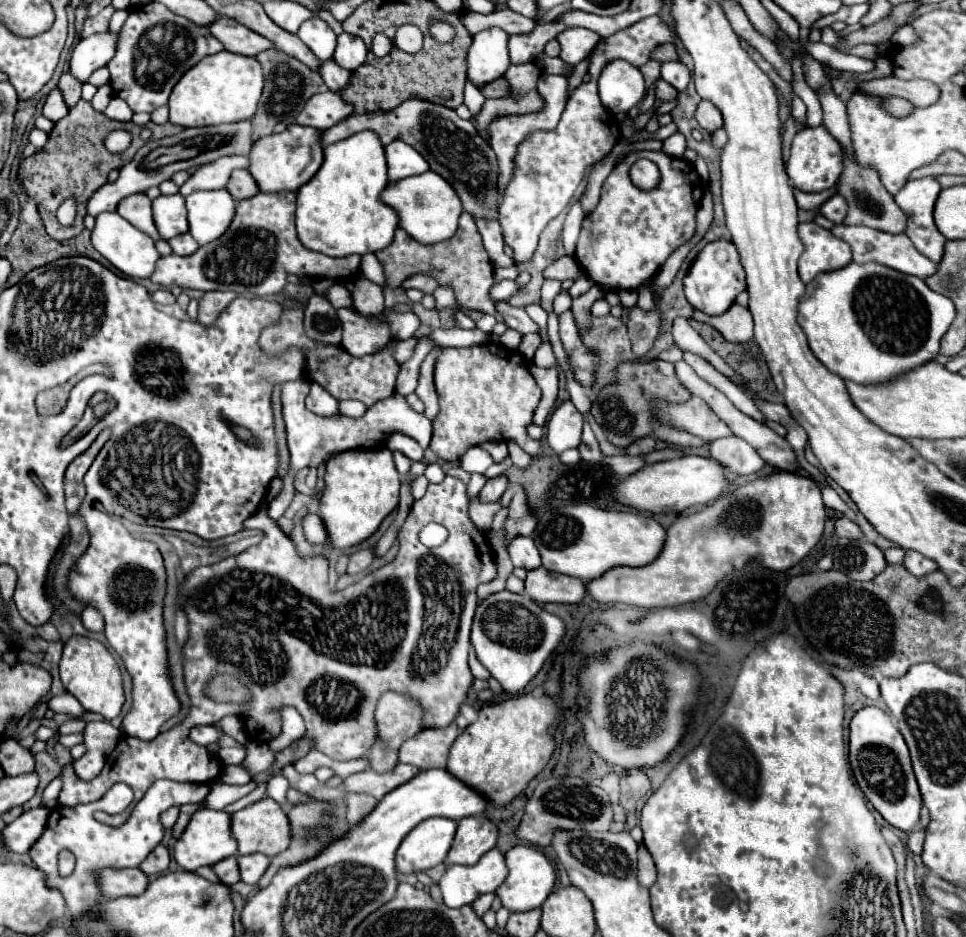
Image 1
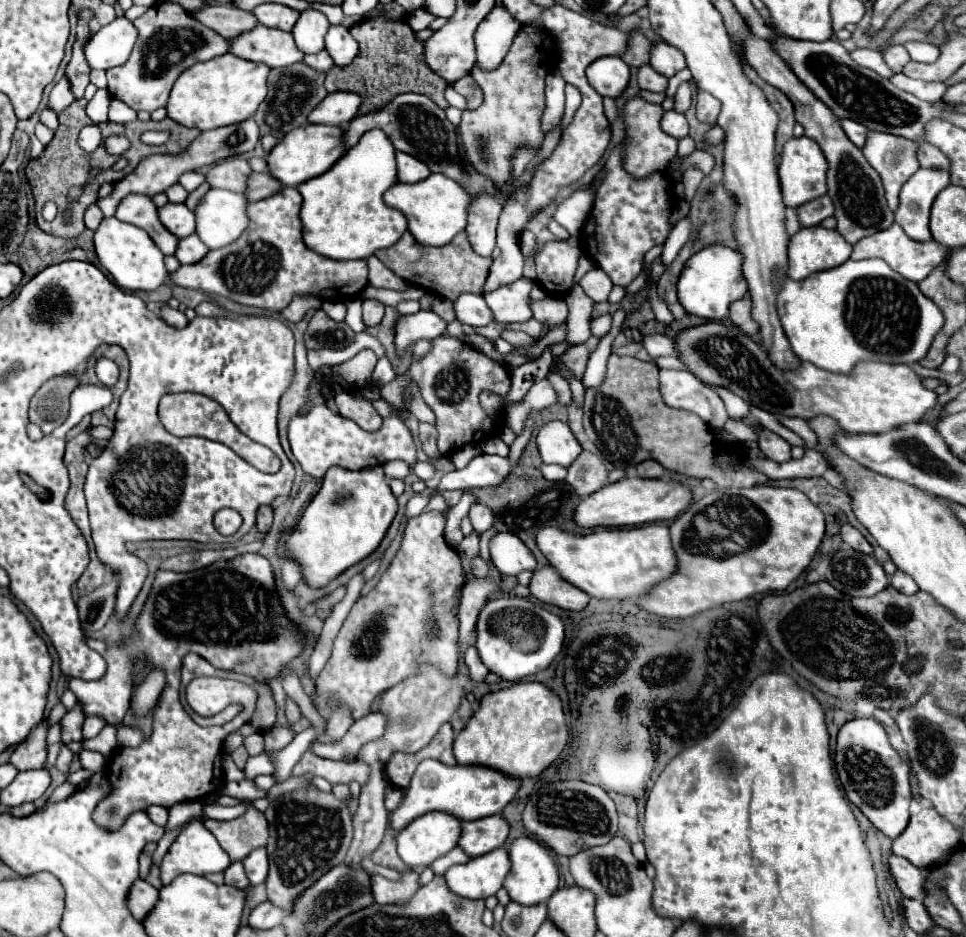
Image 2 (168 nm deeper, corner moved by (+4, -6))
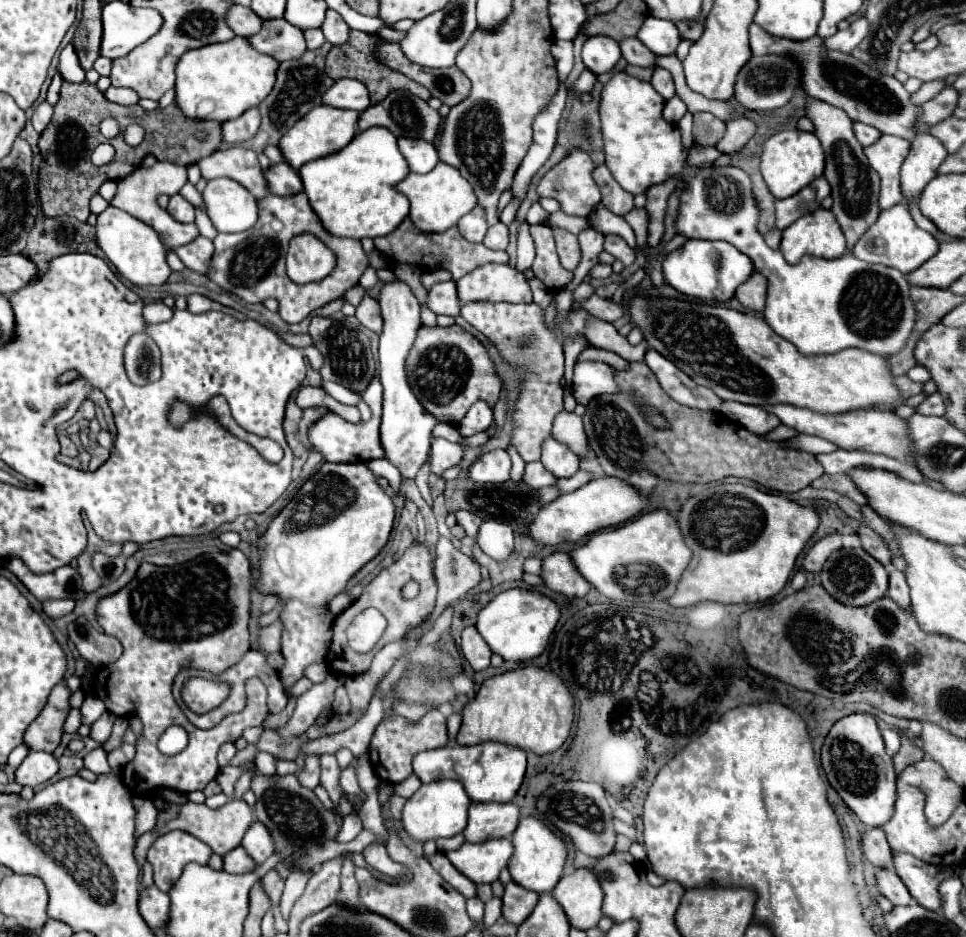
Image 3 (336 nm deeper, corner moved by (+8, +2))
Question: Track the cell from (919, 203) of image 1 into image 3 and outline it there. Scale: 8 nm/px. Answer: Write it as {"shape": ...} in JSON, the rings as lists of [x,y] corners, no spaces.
{"shape":[[[919,133],[911,141],[911,151],[901,167],[903,197],[909,203],[917,199],[923,187],[937,175],[937,167],[947,157],[947,149],[931,133]]]}

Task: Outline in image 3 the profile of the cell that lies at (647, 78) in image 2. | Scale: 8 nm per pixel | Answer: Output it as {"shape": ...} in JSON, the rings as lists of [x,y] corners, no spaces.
{"shape":[[[625,37],[619,41],[621,53],[631,65],[639,67],[653,67],[655,65],[655,55],[637,39],[637,37]]]}

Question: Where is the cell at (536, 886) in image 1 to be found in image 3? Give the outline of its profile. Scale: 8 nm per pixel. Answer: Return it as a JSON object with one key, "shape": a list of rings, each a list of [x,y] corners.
{"shape":[[[525,817],[521,819],[519,827],[513,833],[513,845],[515,851],[513,857],[509,859],[509,871],[513,881],[537,893],[551,891],[563,875],[563,867],[567,859],[567,843],[561,837],[557,837],[541,819]]]}

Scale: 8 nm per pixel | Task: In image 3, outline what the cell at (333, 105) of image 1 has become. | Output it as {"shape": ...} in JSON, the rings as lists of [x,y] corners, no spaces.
{"shape":[[[355,79],[335,81],[333,87],[327,89],[327,93],[323,95],[323,103],[337,109],[353,109],[359,113],[371,105],[367,87]]]}

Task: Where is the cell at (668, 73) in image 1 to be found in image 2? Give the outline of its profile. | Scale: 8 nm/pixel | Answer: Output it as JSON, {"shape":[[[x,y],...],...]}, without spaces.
{"shape":[[[657,43],[655,49],[651,49],[651,67],[669,79],[685,67],[685,57],[679,55],[675,47],[667,43]]]}

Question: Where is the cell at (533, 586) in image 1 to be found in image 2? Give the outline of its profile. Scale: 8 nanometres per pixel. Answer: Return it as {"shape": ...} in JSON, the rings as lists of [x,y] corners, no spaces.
{"shape":[[[545,565],[533,573],[529,591],[535,599],[549,603],[549,605],[557,605],[561,609],[569,609],[569,611],[581,611],[589,603],[587,593],[583,593],[581,589],[575,589],[571,583],[563,581],[555,573],[555,569],[551,569],[549,565]]]}

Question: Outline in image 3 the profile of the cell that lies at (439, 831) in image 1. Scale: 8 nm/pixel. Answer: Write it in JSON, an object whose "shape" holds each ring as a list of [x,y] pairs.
{"shape":[[[439,779],[439,781],[423,783],[417,789],[417,793],[411,799],[407,799],[407,803],[403,807],[401,823],[403,823],[405,831],[417,841],[453,837],[465,829],[469,805],[471,805],[471,799],[467,797],[463,783],[459,783],[459,781]]]}

